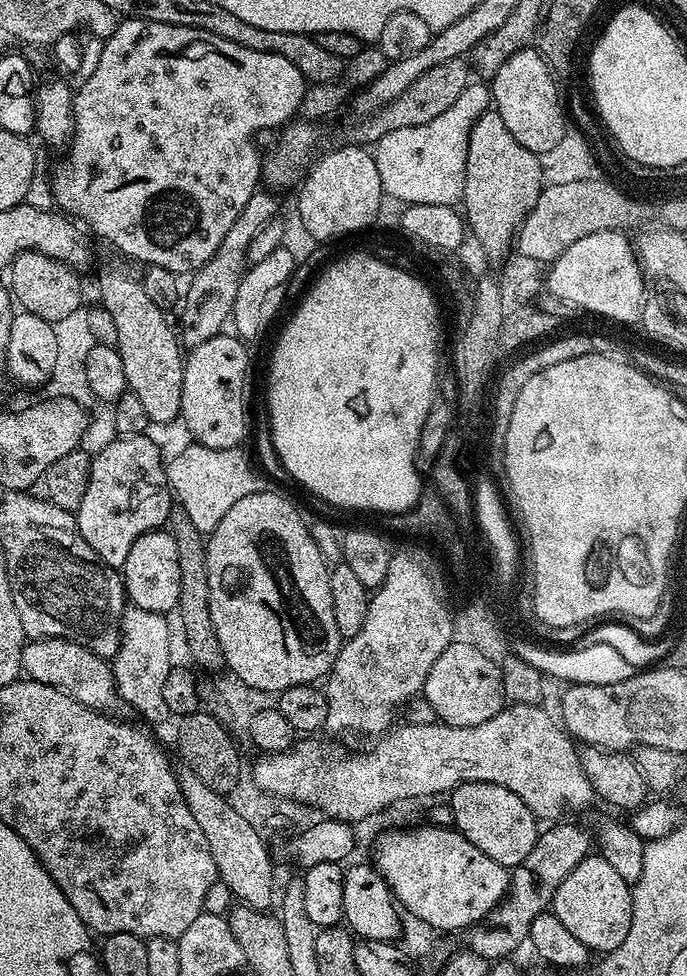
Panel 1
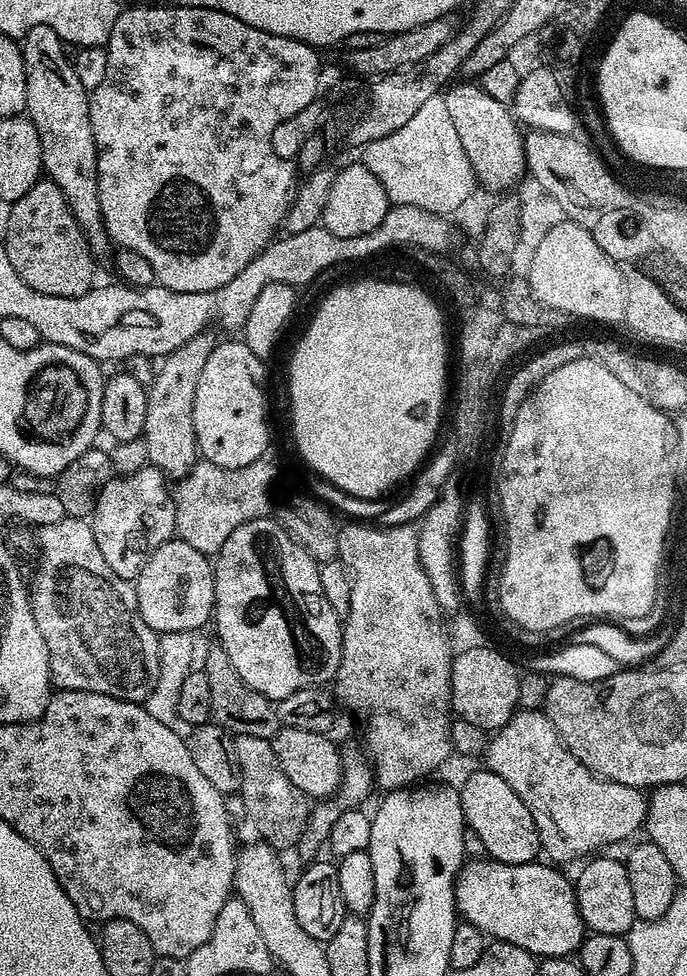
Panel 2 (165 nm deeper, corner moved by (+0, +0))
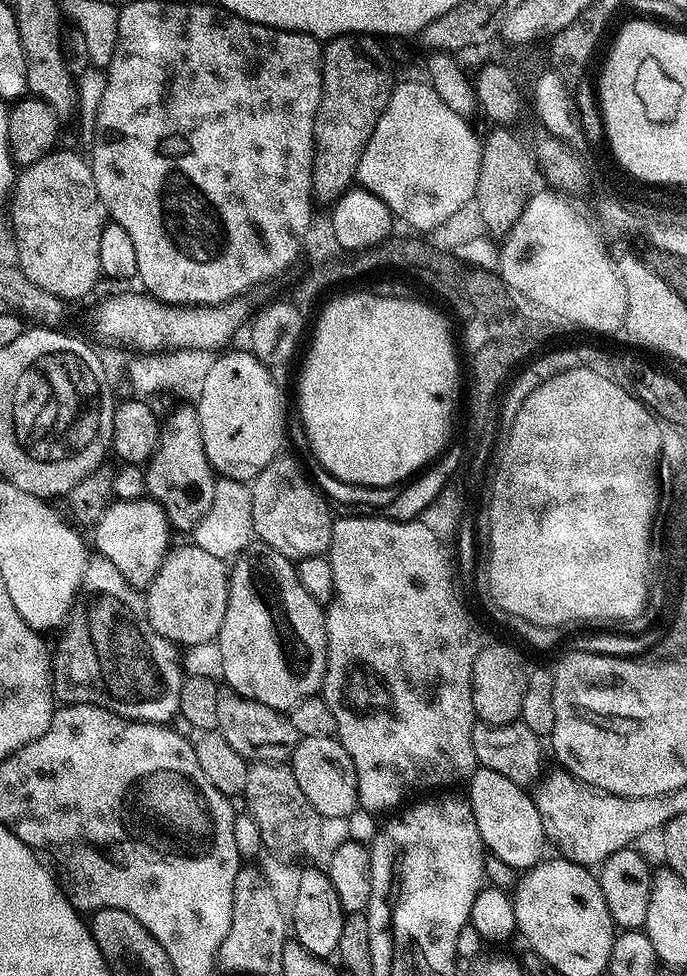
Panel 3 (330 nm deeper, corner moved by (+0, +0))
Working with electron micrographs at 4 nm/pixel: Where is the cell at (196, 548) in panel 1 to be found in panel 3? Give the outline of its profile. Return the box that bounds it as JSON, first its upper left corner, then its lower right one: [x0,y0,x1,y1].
[218,690,302,764]

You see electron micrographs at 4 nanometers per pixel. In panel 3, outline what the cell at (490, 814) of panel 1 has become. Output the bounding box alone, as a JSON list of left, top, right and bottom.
[466,767,546,870]

